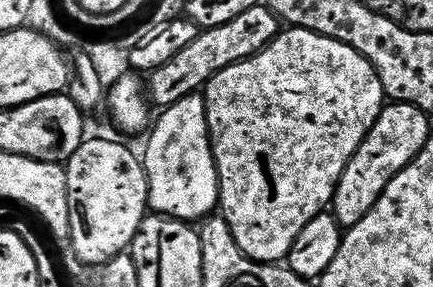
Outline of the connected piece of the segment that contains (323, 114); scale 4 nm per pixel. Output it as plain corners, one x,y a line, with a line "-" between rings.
288,27
286,30
280,31
276,40
256,56
250,56
248,60
242,60
240,64
221,70
214,76
207,83
205,99
207,101
207,125
211,135
211,149
215,155
215,165
219,175
221,214
227,219
227,225
233,234
235,244
246,256
256,264
278,265
280,262
286,261
287,256
293,250
293,242
297,242
301,230
305,230
305,226
309,226
309,222
313,222
313,218
322,216
328,211
329,205
334,201
337,186
341,182
341,174
345,174
345,166
349,166
353,154
357,154
361,142
365,142
369,130
373,130
377,118
383,112
385,97
379,76
375,72
375,67
360,52
353,50
340,40
334,40
304,28

